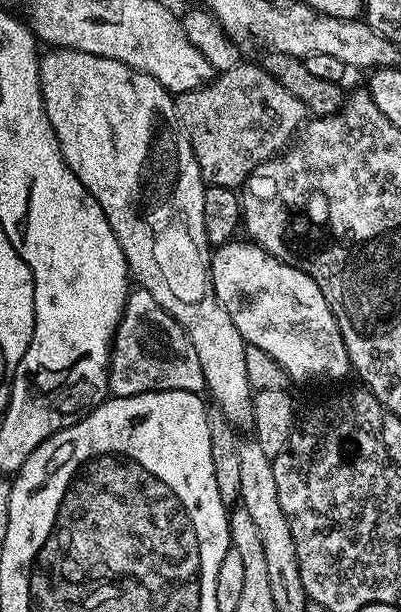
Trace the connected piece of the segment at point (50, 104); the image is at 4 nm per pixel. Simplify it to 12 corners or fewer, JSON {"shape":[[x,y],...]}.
{"shape":[[50,48],[63,159],[132,280],[185,329],[212,404],[252,426],[213,286],[206,183],[151,75]]}

